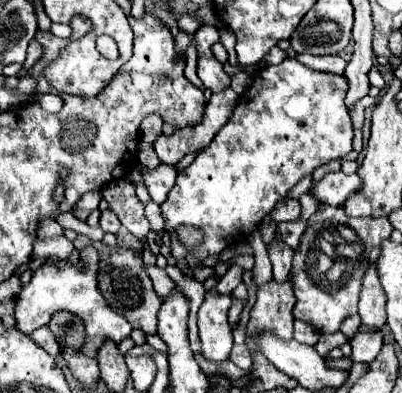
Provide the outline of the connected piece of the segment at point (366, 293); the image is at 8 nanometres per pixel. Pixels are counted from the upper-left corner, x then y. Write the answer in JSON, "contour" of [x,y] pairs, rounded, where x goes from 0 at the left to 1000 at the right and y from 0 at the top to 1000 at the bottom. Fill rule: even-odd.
{"contour":[[[930,672],[915,677],[905,718],[900,718],[891,799],[900,804],[905,830],[950,835],[960,824],[960,748],[950,743]]]}

